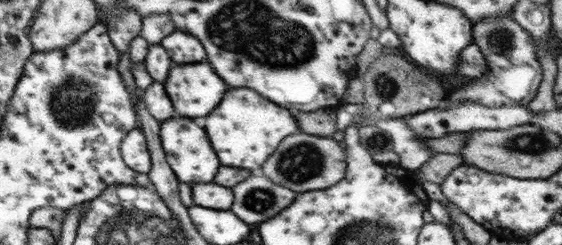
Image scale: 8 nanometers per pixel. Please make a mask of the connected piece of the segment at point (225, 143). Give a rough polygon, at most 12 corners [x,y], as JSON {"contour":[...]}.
{"contour":[[229,90],[203,128],[223,166],[261,168],[300,132],[285,108]]}

